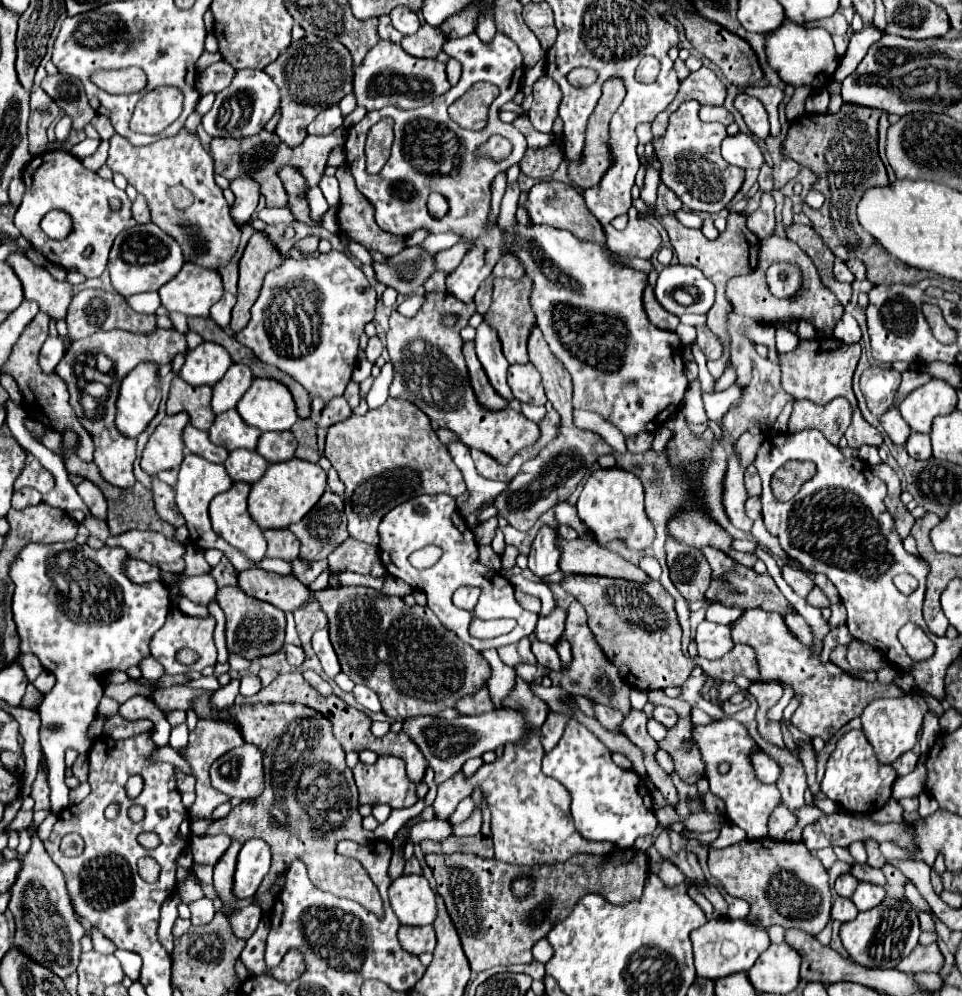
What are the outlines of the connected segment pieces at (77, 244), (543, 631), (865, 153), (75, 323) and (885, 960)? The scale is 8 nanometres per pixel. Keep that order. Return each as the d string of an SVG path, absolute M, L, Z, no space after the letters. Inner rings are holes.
M47 150L45 154L35 156L23 170L23 182L23 202L15 212L15 226L19 228L21 236L49 262L63 266L67 272L79 272L85 278L99 278L107 268L107 256L117 234L123 228L137 224L131 214L133 202L129 200L125 190L119 190L111 180L103 180L97 172L87 170L81 160L63 150ZM113 196L121 198L123 202L123 208L115 214L109 210L107 202ZM49 210L63 210L73 216L73 232L65 240L57 242L41 232L39 222ZM87 246L93 248L91 256L85 256Z
M555 608L551 616L539 618L535 634L541 642L547 644L557 644L557 640L563 636L563 624L565 624L565 610Z
M843 104L837 114L803 114L791 124L783 148L795 162L817 176L813 190L819 190L825 196L825 204L821 210L813 210L805 204L803 212L835 258L843 262L859 258L867 268L867 280L873 284L917 284L925 278L925 272L909 268L893 258L857 224L855 208L863 192L867 188L889 184L887 170L877 154L877 124L881 114L883 112L877 108L863 108L857 104Z
M83 290L83 292L75 294L73 302L69 304L65 322L67 322L67 328L69 328L69 340L79 340L79 338L91 336L99 330L113 330L113 328L139 332L139 334L143 334L143 332L149 334L157 328L155 326L155 316L137 314L135 310L129 308L129 304L125 302L123 296L113 294L113 292L105 292L105 290Z
M885 898L877 908L859 912L855 920L841 924L839 936L853 962L867 968L897 968L899 960L903 960L915 948L919 932L915 908L909 902Z

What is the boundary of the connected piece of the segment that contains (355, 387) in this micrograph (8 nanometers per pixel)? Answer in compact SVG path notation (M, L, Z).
M349 382L347 384L347 390L345 390L345 400L349 402L349 406L351 408L357 408L357 404L359 404L359 384L357 382Z

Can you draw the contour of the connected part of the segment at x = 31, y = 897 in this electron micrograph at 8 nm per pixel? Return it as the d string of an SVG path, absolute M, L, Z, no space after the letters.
M31 824L29 828L33 830L31 850L23 856L23 868L9 892L9 912L15 918L13 946L19 948L19 952L23 952L25 956L31 956L31 960L35 960L37 964L51 968L51 972L55 972L59 978L67 978L77 970L81 956L79 940L85 934L85 928L71 908L63 874L53 864L43 848L43 842L37 836L37 826Z

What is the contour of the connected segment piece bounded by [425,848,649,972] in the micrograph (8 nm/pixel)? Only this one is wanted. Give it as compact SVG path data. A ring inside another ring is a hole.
M627 848L609 856L579 854L561 864L533 866L527 870L497 860L485 860L475 854L427 854L425 860L433 870L437 892L445 900L445 908L459 932L473 972L499 964L531 962L533 944L545 938L547 932L571 912L583 894L597 892L611 904L627 904L641 896L649 872L647 854L637 848ZM523 872L535 880L527 900L511 896L511 880L523 876Z

